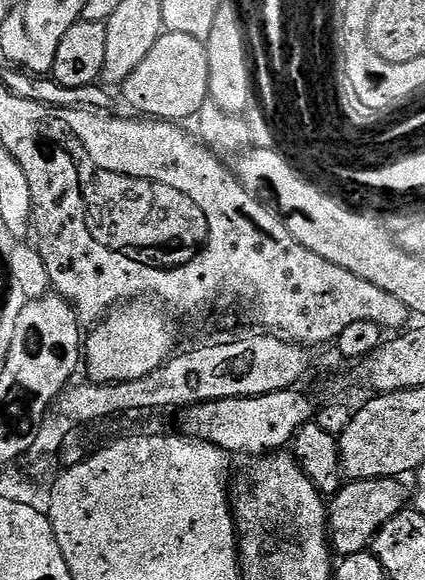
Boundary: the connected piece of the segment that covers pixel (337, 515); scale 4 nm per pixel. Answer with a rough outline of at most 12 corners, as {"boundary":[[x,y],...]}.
{"boundary":[[397,477],[354,479],[328,500],[331,547],[366,550],[406,510]]}

